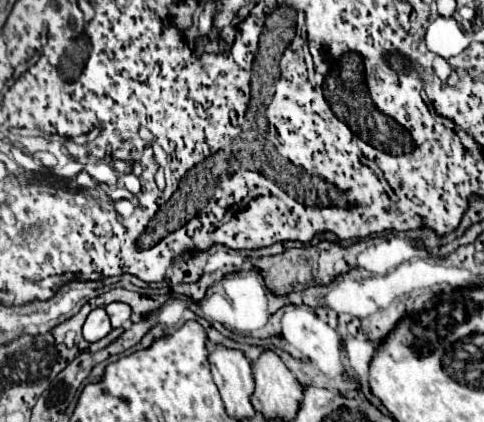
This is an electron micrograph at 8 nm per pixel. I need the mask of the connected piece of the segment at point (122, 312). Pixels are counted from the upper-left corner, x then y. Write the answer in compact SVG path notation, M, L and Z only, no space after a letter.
M115 302L115 304L107 304L105 310L107 310L109 318L111 318L111 326L113 328L121 328L131 318L131 306L129 304Z

